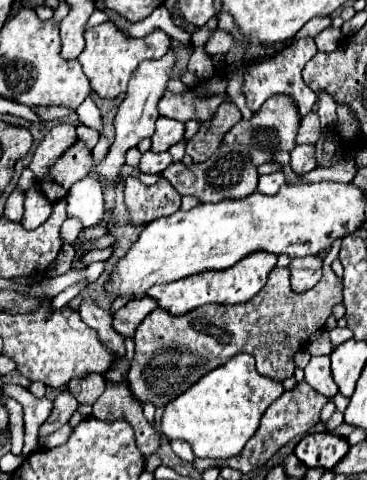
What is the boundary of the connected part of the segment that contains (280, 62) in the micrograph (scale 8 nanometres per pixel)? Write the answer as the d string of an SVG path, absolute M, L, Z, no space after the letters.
M301 38L297 40L295 44L283 48L275 58L267 60L267 62L257 62L257 64L249 64L245 66L245 80L243 80L243 94L247 98L247 106L251 112L257 112L261 108L261 104L271 96L271 94L289 94L297 106L299 106L299 112L301 116L305 116L315 100L317 100L317 94L303 82L301 78L301 70L305 68L305 64L315 56L317 52L317 46L315 46L315 40L313 38Z

